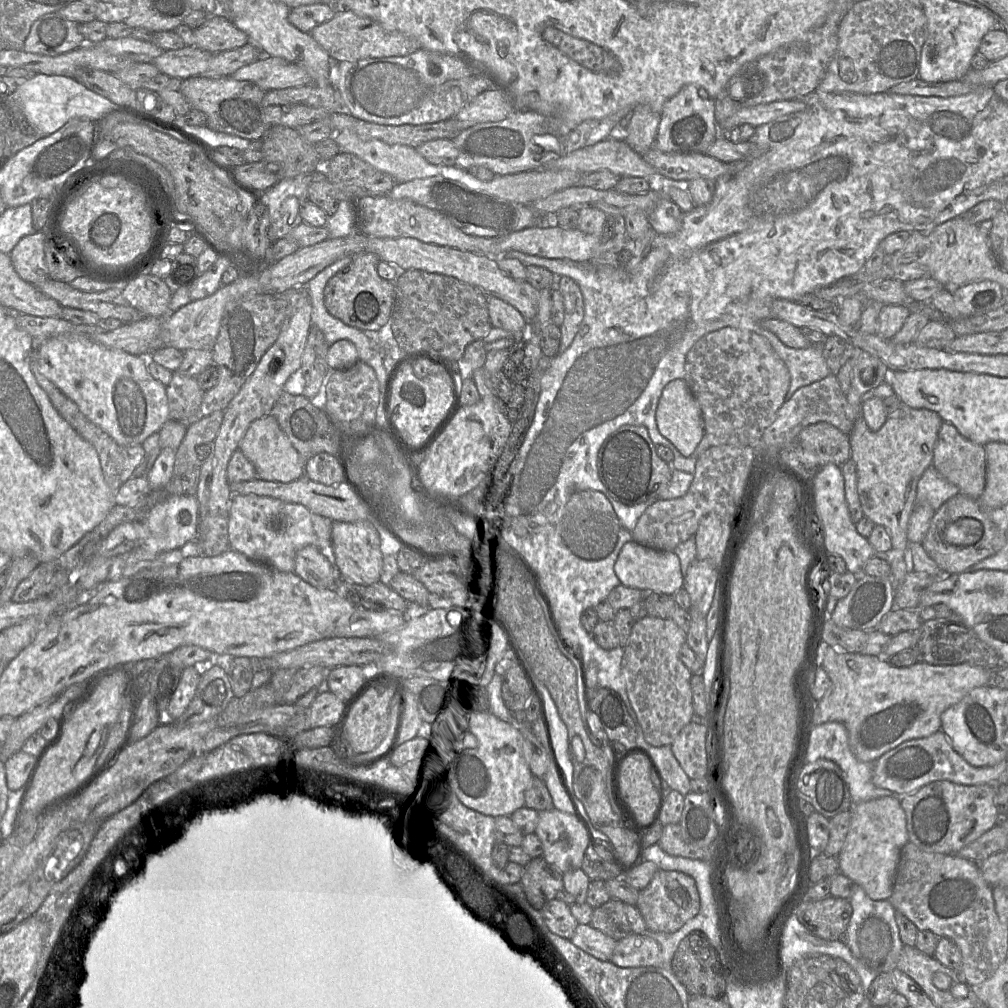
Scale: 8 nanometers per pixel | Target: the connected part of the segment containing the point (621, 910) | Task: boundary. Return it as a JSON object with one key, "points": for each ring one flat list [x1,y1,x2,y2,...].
{"points":[[614,898,594,908,589,924,617,941,632,933,625,903]]}

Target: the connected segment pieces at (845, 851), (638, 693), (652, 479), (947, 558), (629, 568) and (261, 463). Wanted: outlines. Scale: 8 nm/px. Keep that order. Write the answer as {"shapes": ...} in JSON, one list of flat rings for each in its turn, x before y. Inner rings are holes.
{"shapes":[[[882,797,855,804,851,812,849,831,837,856,840,872,861,886,870,899,888,900,893,891,900,852,909,842,900,797]],[[645,616,636,620,622,658,627,694,644,738,652,746,671,746,679,732,692,721,690,680,692,672,679,658,687,633,671,618]],[[622,426,602,444,598,453,599,477,608,492,619,502,633,506,664,492,672,478,672,463,668,464,657,454,656,446,644,426]],[[959,492,936,510,921,545,945,574,958,574,994,555,1005,543,1005,533,987,516,980,500]],[[634,541,626,543,614,566,616,576,625,587,675,595,684,589,680,560,674,551,656,550]],[[272,415,253,421,242,438,239,448,254,465,258,478,265,481,289,483,305,475,299,453]]]}

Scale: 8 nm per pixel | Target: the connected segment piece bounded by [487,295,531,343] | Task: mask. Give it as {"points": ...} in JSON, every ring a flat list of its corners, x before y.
{"points":[[487,295,487,304,492,327,500,328,513,334,515,336,515,343,520,340,523,341,523,332,531,322,526,321,514,306,496,296]]}

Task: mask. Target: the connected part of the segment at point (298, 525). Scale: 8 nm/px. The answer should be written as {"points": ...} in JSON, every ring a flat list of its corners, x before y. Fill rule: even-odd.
{"points":[[238,493,232,495,230,502,228,538,230,549,281,572,294,572,296,553,308,545,317,547,335,567,331,540,332,525,331,519,316,514,301,504]]}

